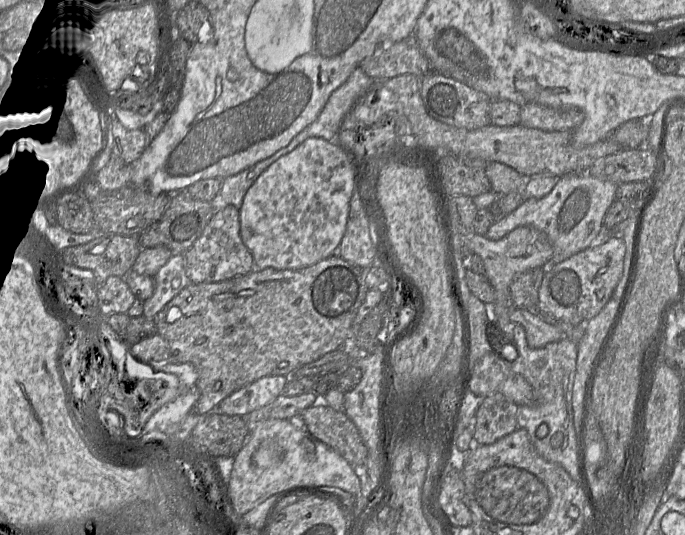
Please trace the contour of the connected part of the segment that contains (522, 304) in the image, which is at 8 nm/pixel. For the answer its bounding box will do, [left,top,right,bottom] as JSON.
[509,266,544,310]

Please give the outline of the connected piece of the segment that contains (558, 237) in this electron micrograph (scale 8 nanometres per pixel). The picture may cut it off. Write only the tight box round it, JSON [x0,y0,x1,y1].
[485,173,618,263]

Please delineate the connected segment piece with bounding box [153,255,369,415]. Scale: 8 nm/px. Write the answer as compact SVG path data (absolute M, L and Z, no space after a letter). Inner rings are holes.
M333 255L314 265L300 270L277 270L274 268L254 269L248 274L238 276L226 281L216 283L189 283L153 318L156 333L165 339L169 347L169 362L191 364L198 373L199 398L194 406L194 413L207 415L224 398L262 377L266 376L293 376L300 367L309 364L323 355L338 350L350 337L350 328L356 313L363 302L367 291L364 276L366 271L343 260L338 255Z

